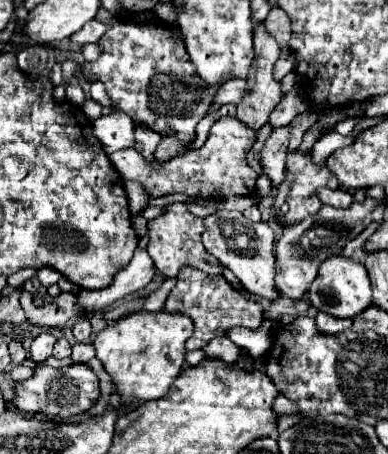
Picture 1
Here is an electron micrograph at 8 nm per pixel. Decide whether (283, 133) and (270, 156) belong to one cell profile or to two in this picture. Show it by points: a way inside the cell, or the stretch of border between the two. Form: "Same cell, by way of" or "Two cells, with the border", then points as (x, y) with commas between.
Same cell, by way of (274, 146)

